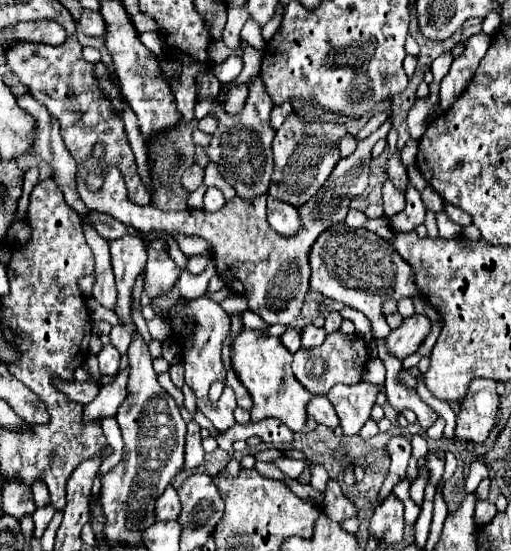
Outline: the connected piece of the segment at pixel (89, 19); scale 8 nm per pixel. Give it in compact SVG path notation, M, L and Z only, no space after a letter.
M83 11L79 25L81 25L83 33L88 36L104 36L105 31L107 31L105 21L103 21L99 11Z

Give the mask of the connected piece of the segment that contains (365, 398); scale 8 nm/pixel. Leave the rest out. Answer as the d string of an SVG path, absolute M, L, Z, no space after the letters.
M357 383L357 385L335 385L327 399L337 409L343 435L357 435L365 421L371 417L371 407L375 405L379 387L373 383Z

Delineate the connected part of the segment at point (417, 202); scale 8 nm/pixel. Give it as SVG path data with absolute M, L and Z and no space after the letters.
M408 180L406 191L406 207L397 213L397 217L389 219L389 227L393 231L413 231L417 225L421 225L425 221L425 205L421 203L419 191L411 185Z

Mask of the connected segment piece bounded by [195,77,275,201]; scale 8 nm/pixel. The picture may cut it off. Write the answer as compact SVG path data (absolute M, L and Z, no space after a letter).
M259 77L251 85L243 111L237 115L221 111L217 99L213 97L201 97L195 105L195 117L205 117L209 113L217 117L217 131L211 135L211 141L205 147L205 155L219 167L223 179L237 191L237 197L241 197L243 201L253 201L261 195L267 195L267 187L273 173L271 141L275 137L275 129L271 127L271 109L273 101L269 95L265 95Z

